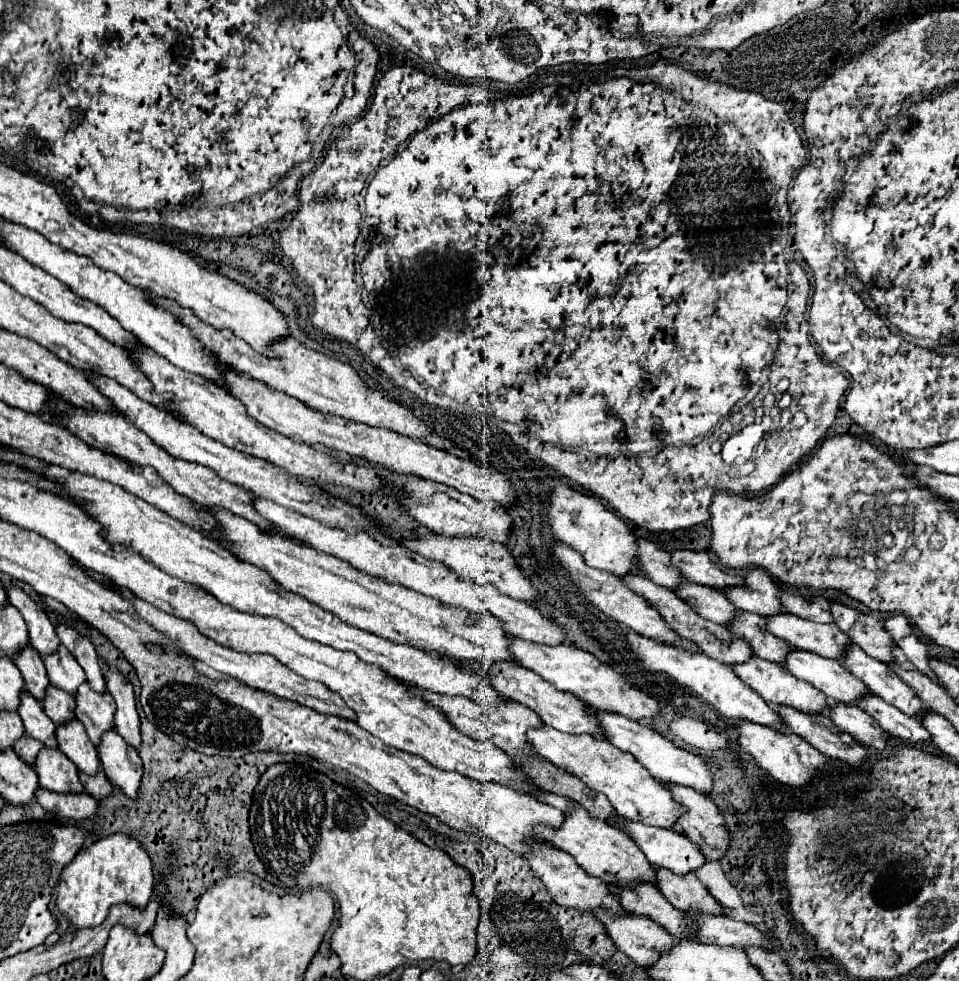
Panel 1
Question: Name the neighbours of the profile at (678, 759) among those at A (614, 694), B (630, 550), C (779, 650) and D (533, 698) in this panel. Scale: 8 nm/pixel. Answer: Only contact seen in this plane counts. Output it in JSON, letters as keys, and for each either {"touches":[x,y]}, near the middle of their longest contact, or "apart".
{"A":{"touches":[622,715]},"B":"apart","C":"apart","D":{"touches":[597,721]}}

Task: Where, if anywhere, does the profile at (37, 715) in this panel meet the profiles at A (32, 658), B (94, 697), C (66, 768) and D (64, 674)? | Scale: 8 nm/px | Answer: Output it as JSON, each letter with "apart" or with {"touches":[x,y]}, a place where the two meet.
{"A":{"touches":[31,695]},"B":"apart","C":{"touches":[50,747]},"D":"apart"}

